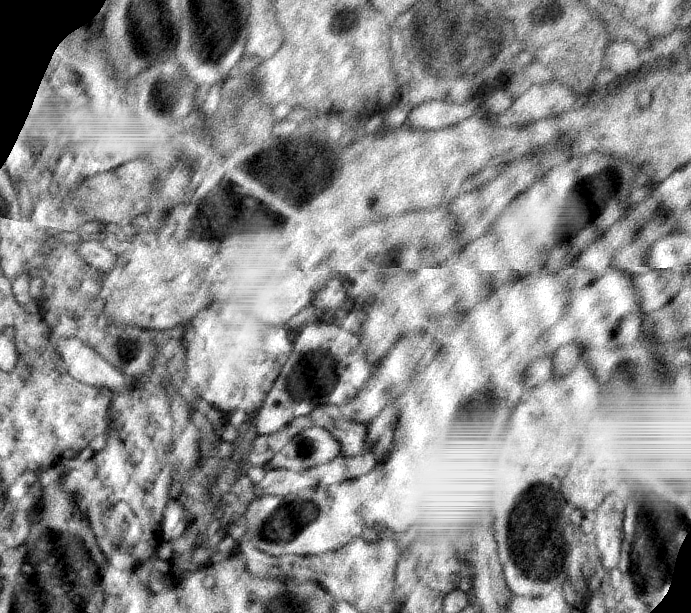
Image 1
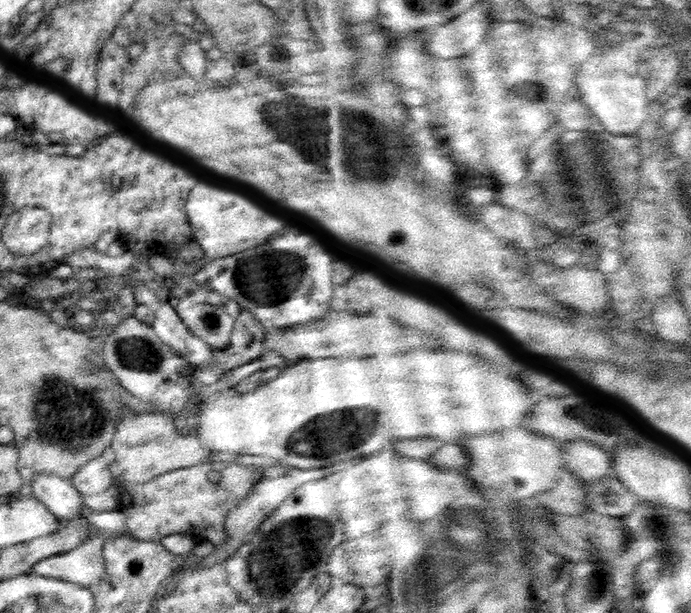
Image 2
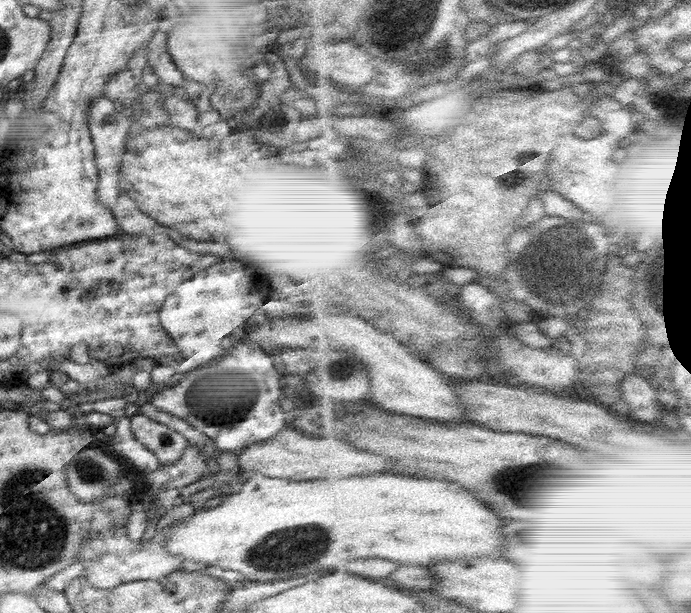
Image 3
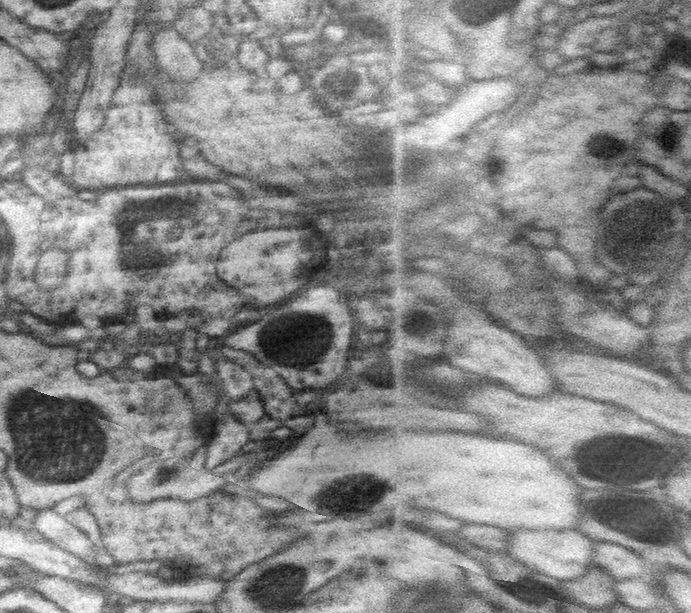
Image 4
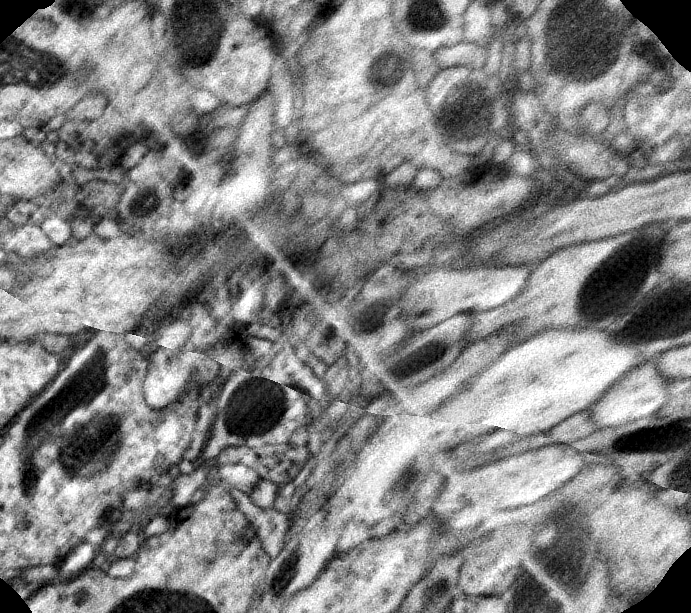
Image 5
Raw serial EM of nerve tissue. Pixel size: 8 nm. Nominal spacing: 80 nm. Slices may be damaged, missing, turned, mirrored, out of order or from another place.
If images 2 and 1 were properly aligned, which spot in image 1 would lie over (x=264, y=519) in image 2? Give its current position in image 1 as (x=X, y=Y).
(x=494, y=522)

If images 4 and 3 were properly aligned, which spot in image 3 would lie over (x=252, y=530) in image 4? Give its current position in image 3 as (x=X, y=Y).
(x=224, y=602)

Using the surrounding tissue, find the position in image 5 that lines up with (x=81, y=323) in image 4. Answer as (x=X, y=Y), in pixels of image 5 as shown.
(x=84, y=538)

